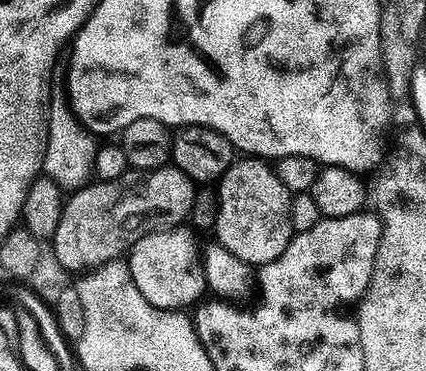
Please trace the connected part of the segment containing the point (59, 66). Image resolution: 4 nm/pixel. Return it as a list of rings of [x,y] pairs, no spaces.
[[[63,53],[53,65],[50,79],[50,105],[46,120],[46,149],[43,163],[43,174],[56,181],[63,191],[75,191],[91,180],[94,170],[95,153],[98,141],[81,122],[70,107],[69,95],[66,92],[67,69],[70,68],[70,56]]]

